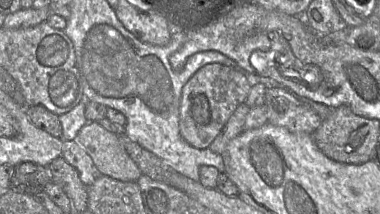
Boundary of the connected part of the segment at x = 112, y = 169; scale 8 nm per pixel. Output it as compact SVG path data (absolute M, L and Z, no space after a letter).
M87 122L75 139L92 158L102 175L137 182L142 175L124 145L124 136L109 132L98 122Z

